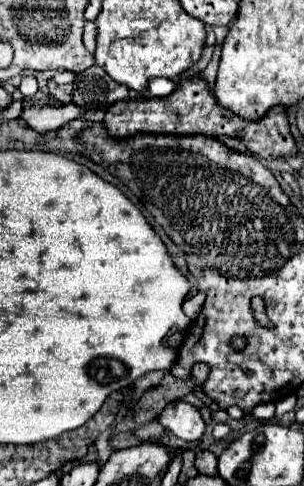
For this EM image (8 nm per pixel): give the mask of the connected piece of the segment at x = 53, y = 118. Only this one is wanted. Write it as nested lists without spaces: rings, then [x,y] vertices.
[[[74,103],[58,105],[58,107],[54,107],[54,105],[44,105],[44,107],[32,105],[20,113],[20,119],[24,119],[26,125],[32,127],[34,131],[48,133],[48,131],[54,131],[54,129],[62,127],[64,123],[68,123],[76,117],[82,117],[82,113],[84,113],[84,109],[74,105]]]

